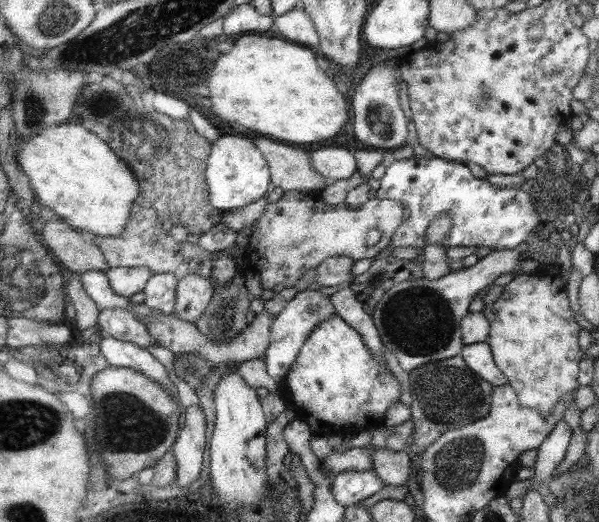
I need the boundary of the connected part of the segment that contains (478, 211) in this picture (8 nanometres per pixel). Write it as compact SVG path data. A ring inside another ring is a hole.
M412 155L405 160L393 161L384 176L380 178L378 190L372 193L376 199L398 200L409 209L409 216L395 230L391 236L389 247L406 247L422 249L425 244L428 224L443 212L451 214L452 229L448 231L447 238L441 240L447 246L486 246L489 249L513 249L519 244L525 245L529 239L535 238L535 231L540 229L542 220L538 211L534 210L530 193L518 189L498 188L489 184L485 179L479 180L472 176L466 165L448 162L440 158L416 158Z

